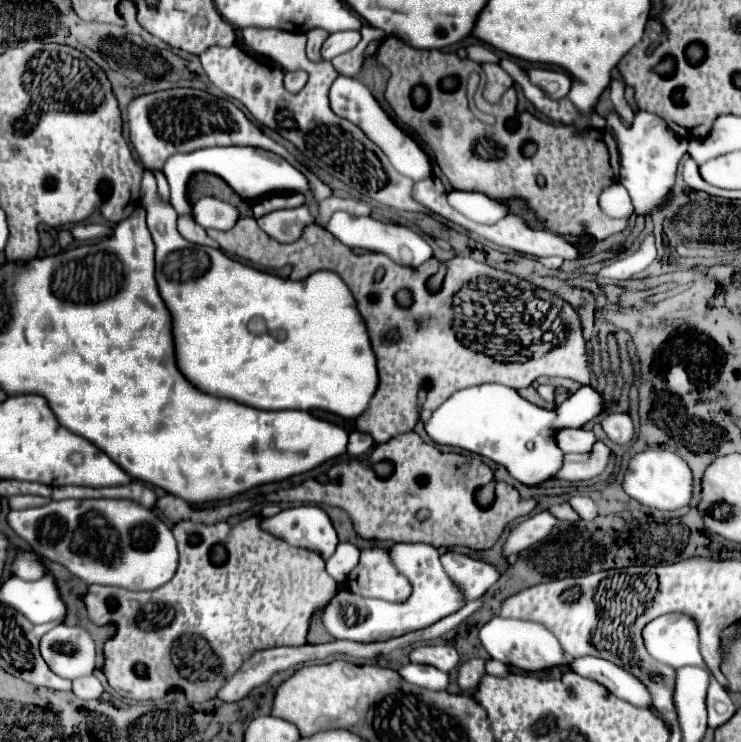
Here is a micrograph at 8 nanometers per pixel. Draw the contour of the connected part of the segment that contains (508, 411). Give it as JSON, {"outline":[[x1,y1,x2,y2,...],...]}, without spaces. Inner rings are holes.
{"outline":[[490,382,454,392,438,410,434,410,426,424,426,432,438,444,458,446,480,454,504,466,518,482,536,486,552,478,562,464,562,450,554,444,554,432,558,428,580,428,600,412,602,398,590,386,578,388,558,408,546,410,524,400,514,388],[528,440,534,442,532,450,526,450]]}

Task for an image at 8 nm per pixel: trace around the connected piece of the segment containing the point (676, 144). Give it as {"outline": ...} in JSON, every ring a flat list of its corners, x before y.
{"outline":[[636,112,634,122,630,128,626,128,618,114,612,114,606,118,606,130,616,138,618,142,618,152,620,152,620,184,626,186,634,212,640,216,650,214,662,200,668,196,674,176,676,176,676,166,680,158,686,154,688,140,676,136,662,118,650,112]]}

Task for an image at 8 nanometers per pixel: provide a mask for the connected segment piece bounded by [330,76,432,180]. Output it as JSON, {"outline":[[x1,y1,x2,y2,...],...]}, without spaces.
{"outline":[[338,76,330,88,330,108,340,116,350,120,352,124,358,124,358,128,388,156,390,164,402,174,408,176,412,180,422,180,426,176,432,174,432,166,430,160,426,156,424,150,420,150,420,146,408,136,404,134,390,118,388,114,380,108,380,104,376,102,376,98,370,94,370,90,358,82,356,78,348,78,348,76]]}

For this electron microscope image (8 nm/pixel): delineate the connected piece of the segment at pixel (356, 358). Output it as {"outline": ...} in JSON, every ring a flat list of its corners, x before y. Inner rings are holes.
{"outline":[[146,170,144,178,142,178,140,204,144,206,144,210,148,214,148,228,150,228,152,240,156,244,156,282,158,282,160,296,166,302,166,308,172,316,172,338,174,338,174,350,176,350,176,364,178,364,178,370,184,374,184,378,188,382,192,382,192,386,196,386,198,390,202,390,206,394,214,394,218,398,230,398,230,400,242,402,242,404,258,408,258,410,328,410,328,412,334,412,342,418,360,416,360,412,364,412,366,404,370,402,370,398,374,394,374,388,378,384,378,372,376,372,376,358,374,358,374,352,370,348,364,320,362,320,360,312,356,310,356,304,352,300,348,286,342,284,342,280,334,272,314,272,312,276,308,276,306,280,300,280,300,282,282,280,278,276,270,276,266,272,258,272,250,266,244,266,244,264,228,258,226,254,222,254,216,248,196,246,196,244,188,242,176,230,176,210,172,208,170,202,166,202,158,196,154,182,150,182,150,188,144,190,144,182,148,182,148,180,156,180,150,170],[252,318,264,318,266,330,262,334,254,334,248,330,248,322]]}

